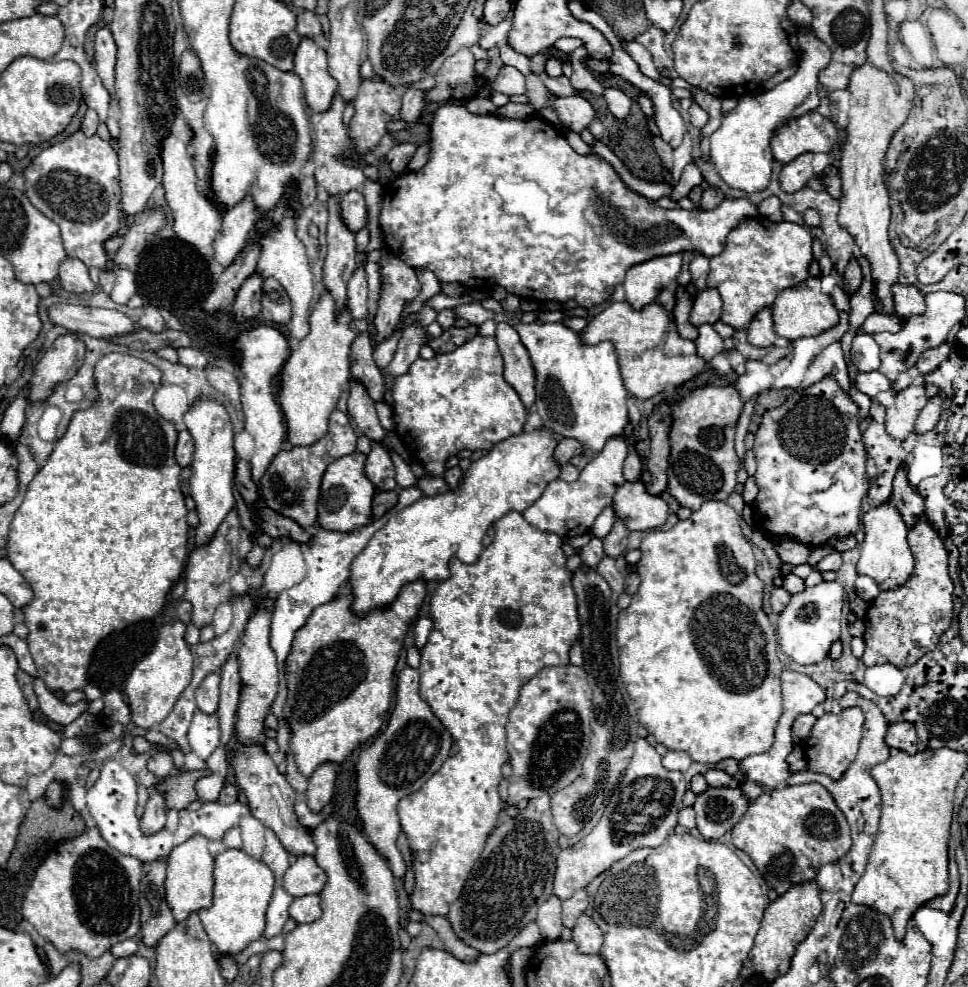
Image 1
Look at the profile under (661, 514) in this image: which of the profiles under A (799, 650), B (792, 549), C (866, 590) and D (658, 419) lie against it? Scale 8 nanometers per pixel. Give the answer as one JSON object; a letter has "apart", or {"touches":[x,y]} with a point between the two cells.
{"A":"apart","B":"apart","C":"apart","D":{"touches":[646,489]}}

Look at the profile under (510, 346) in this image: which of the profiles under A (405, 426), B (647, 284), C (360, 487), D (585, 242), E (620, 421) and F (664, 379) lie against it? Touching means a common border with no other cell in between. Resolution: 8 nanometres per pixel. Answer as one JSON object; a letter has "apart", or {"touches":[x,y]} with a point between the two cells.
{"A":{"touches":[503,374]},"B":"apart","C":"apart","D":"apart","E":{"touches":[530,362]},"F":"apart"}

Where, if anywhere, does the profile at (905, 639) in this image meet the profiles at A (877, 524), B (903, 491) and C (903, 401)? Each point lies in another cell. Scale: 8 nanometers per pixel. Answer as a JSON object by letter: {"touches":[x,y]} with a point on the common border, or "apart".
{"A":{"touches":[914,562]},"B":{"touches":[915,521]},"C":"apart"}

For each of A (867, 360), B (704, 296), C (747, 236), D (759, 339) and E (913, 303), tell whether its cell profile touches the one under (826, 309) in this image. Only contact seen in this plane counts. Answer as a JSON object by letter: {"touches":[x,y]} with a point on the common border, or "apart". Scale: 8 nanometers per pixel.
{"A":"apart","B":"apart","C":{"touches":[788,288]},"D":{"touches":[773,322]},"E":"apart"}

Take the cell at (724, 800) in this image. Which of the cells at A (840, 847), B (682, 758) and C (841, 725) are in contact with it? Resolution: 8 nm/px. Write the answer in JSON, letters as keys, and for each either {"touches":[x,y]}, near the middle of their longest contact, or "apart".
{"A":{"touches":[742,817]},"B":"apart","C":"apart"}

